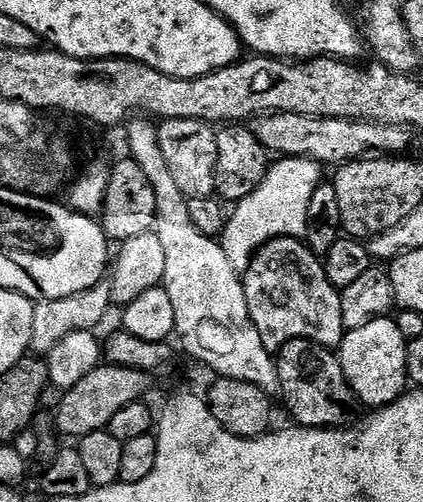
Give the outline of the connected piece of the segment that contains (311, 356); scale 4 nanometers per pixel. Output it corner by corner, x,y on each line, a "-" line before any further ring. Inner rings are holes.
293,339
277,351
276,362
280,396
297,426
348,427
359,418
358,396
348,385
342,363
331,348
316,341

